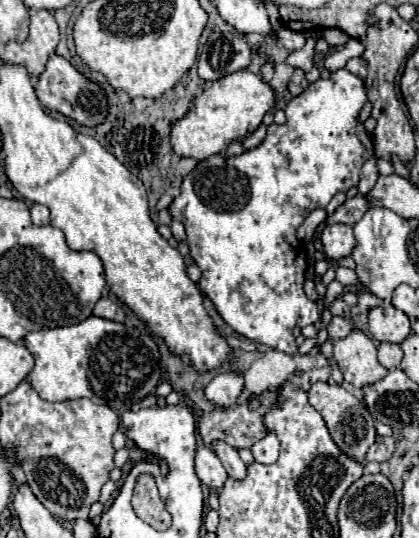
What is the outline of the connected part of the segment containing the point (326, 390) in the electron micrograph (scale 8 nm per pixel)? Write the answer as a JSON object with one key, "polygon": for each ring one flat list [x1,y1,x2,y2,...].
{"polygon":[[314,383,308,391,308,401,310,405,322,415,322,419,326,421,326,427,330,431,330,437,334,439,334,443,340,447,340,451,344,455,348,455,350,459,362,463,366,457,368,447,374,443,376,439,376,429,374,429,374,421,370,419,370,415,366,413,366,417,362,415,364,407,362,401,358,401,352,393,348,393,342,385,330,385,330,383]]}

